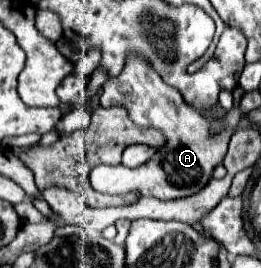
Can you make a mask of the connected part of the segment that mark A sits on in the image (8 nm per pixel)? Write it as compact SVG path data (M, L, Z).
M127 56L127 62L119 76L109 78L103 84L101 106L125 106L129 116L139 126L155 126L163 130L167 136L167 144L157 150L157 154L145 162L141 168L127 166L97 166L91 170L91 186L103 194L127 194L139 192L141 196L155 196L159 200L177 200L193 196L203 190L213 176L215 166L219 166L225 158L229 132L223 138L215 134L215 138L203 138L203 114L187 106L181 92L161 80L161 76L153 70L143 56Z

